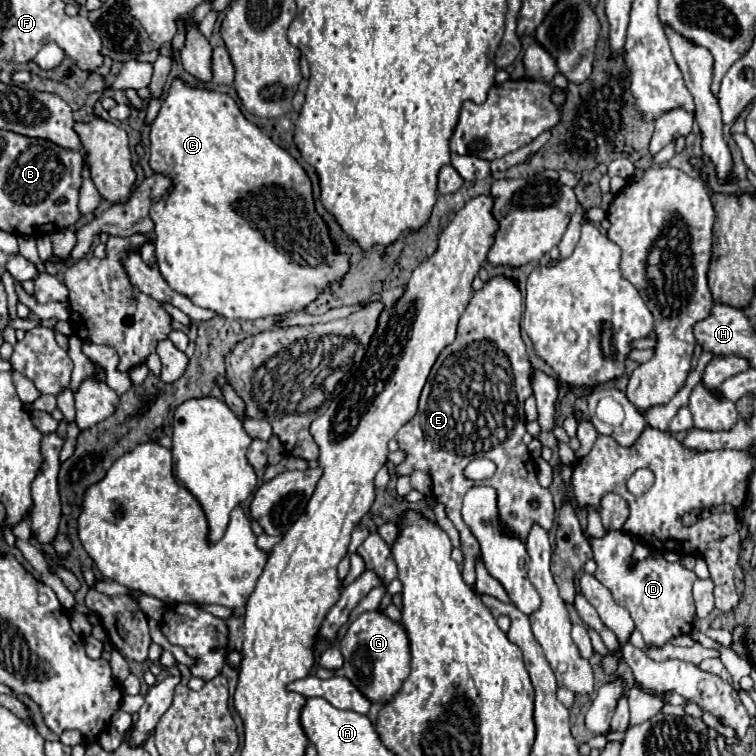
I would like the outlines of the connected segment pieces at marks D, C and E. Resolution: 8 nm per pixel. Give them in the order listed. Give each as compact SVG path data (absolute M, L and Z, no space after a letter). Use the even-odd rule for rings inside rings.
M608 531L602 539L592 539L590 545L594 551L594 561L598 565L596 579L606 585L618 605L626 607L636 623L636 629L642 629L642 637L650 645L664 645L680 633L690 633L694 623L694 599L692 585L696 575L684 569L678 561L668 563L666 559L648 557L636 567L630 567L630 557L634 549L634 537L624 535L624 531Z
M174 79L166 99L162 101L158 117L154 119L150 129L150 167L154 169L154 173L170 177L174 185L160 201L152 203L150 207L150 219L154 221L156 263L166 283L176 293L186 295L194 305L216 311L218 315L228 319L258 319L258 317L282 315L288 311L300 311L300 307L306 307L308 303L312 303L312 299L316 299L316 291L320 291L324 283L332 283L340 279L344 271L348 271L348 255L336 253L336 247L328 235L328 227L314 209L312 185L306 171L288 151L278 147L268 135L264 135L254 123L250 123L228 93L218 93L204 87L192 87L182 79Z
M496 277L490 279L480 291L476 291L466 307L466 311L460 317L458 323L458 333L456 341L444 347L444 351L438 355L428 381L424 385L424 391L420 395L420 407L414 419L410 419L398 433L396 441L400 449L406 453L406 459L396 465L396 475L410 475L412 471L420 469L426 471L432 479L432 493L438 503L444 505L448 519L454 523L454 527L460 533L460 549L464 553L464 563L462 563L462 577L464 581L474 587L476 583L476 559L480 559L480 545L478 539L472 535L470 527L462 521L460 509L462 509L462 497L466 491L478 483L490 485L498 493L498 517L502 523L502 531L510 537L516 537L520 541L526 541L530 529L534 523L538 523L544 531L550 531L554 525L554 503L552 495L548 489L540 487L536 479L536 467L534 461L528 453L528 443L532 441L532 435L526 431L526 417L524 417L524 399L532 395L530 387L530 373L532 365L526 355L526 347L520 335L520 315L522 315L522 295L512 279L506 277ZM476 457L486 457L496 463L496 473L494 477L486 481L468 481L464 477L466 465L476 459ZM538 499L540 507L532 509L530 501Z

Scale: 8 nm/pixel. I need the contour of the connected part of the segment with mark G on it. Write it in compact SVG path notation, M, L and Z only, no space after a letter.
M366 611L362 613L348 629L346 637L340 641L340 651L344 655L344 665L336 673L348 677L370 701L388 703L396 691L400 691L400 683L408 677L410 671L410 647L404 625L392 621L382 611Z

